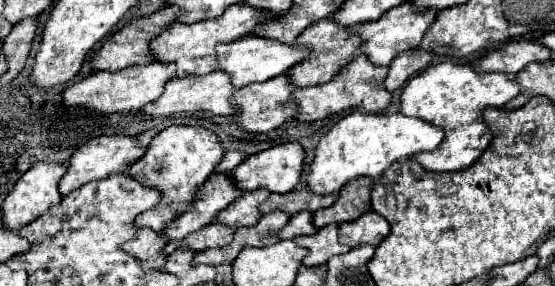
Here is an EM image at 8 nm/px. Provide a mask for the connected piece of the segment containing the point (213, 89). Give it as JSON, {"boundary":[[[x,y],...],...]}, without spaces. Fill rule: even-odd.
{"boundary":[[[210,72],[204,76],[184,76],[184,78],[172,78],[164,86],[164,94],[146,104],[140,114],[142,120],[146,118],[158,118],[158,116],[172,116],[172,114],[182,114],[182,112],[210,112],[216,116],[230,116],[234,114],[234,106],[230,106],[230,96],[234,92],[234,86],[230,82],[230,76],[226,72]]]}

